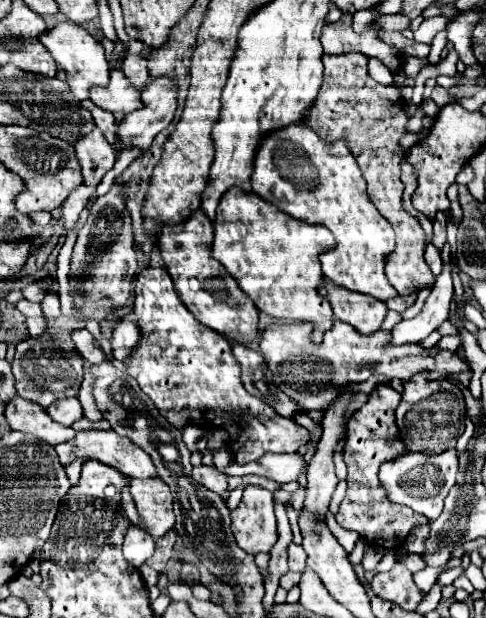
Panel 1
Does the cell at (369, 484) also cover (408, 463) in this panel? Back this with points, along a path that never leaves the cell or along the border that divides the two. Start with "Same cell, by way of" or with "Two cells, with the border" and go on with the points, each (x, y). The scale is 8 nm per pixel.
Two cells, with the border (406, 453), (401, 457), (387, 460), (380, 465), (378, 473), (380, 485), (383, 487), (388, 501), (408, 506), (411, 510), (426, 516), (430, 521)

